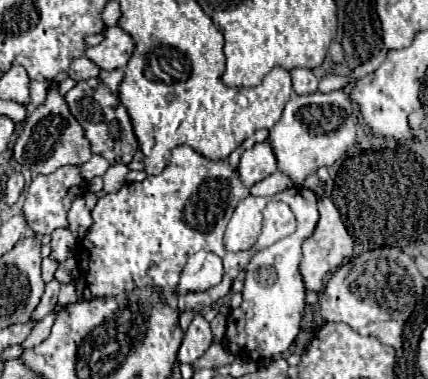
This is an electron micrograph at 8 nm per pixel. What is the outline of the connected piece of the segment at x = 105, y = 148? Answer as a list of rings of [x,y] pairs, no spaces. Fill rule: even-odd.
[[[102,70],[96,78],[78,82],[64,98],[68,102],[70,112],[74,114],[74,118],[82,124],[86,138],[92,144],[92,152],[104,156],[110,164],[128,164],[132,160],[132,156],[138,150],[138,140],[132,128],[132,120],[130,114],[126,110],[126,106],[120,102],[118,96],[118,86],[124,78],[122,70]]]

